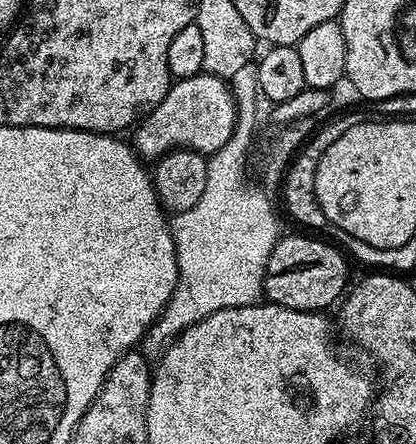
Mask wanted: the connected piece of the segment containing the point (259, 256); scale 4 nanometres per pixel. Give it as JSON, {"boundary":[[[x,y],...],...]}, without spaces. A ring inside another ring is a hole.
{"boundary":[[[257,63],[244,64],[230,79],[230,85],[236,101],[234,132],[208,158],[206,192],[202,192],[198,204],[175,215],[170,222],[178,256],[178,284],[174,296],[170,296],[166,308],[144,336],[142,353],[149,360],[163,358],[179,334],[206,316],[231,306],[254,306],[264,298],[266,264],[282,229],[268,199],[271,197],[248,183],[248,149],[256,130],[256,101],[262,98]]]}

